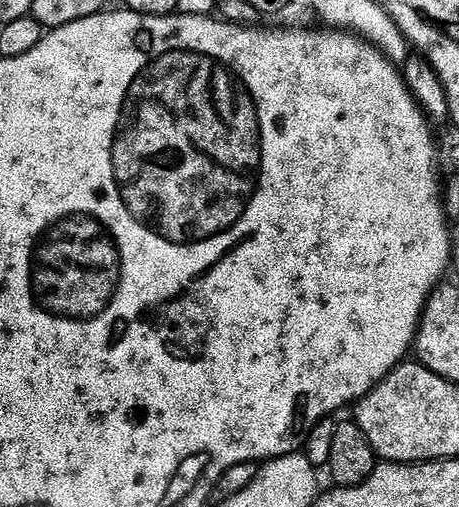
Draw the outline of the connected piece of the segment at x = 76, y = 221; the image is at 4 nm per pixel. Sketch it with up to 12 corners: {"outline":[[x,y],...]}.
{"outline":[[91,211],[27,251],[35,308],[98,313],[123,287],[119,234]]}

